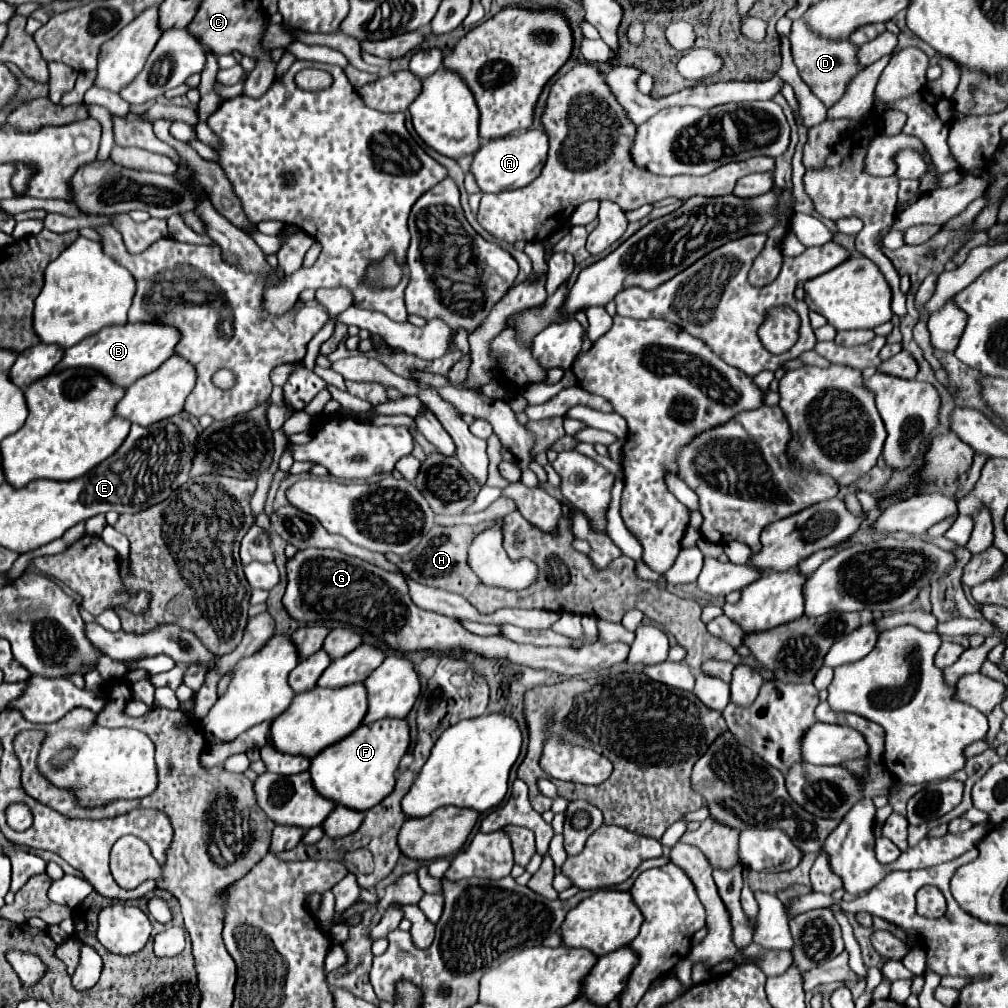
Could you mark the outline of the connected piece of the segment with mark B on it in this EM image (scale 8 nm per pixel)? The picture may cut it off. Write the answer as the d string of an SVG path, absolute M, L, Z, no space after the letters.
M125 323L103 327L99 333L83 339L81 343L69 347L57 371L69 367L91 367L101 371L111 379L111 383L129 387L139 377L159 369L169 357L175 355L175 345L179 343L181 333L175 327L167 327L161 323Z

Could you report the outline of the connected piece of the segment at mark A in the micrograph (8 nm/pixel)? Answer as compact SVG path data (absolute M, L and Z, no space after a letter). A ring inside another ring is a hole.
M527 129L507 137L491 139L479 147L475 153L471 173L477 179L477 185L483 193L501 193L513 191L529 185L539 175L549 151L549 137L543 129Z

